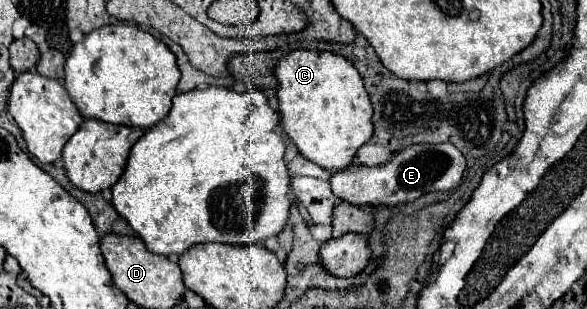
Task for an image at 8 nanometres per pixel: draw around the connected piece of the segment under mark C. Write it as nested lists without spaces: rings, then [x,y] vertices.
[[[296,50],[278,62],[276,78],[280,124],[300,154],[330,172],[348,168],[358,148],[374,134],[372,102],[352,62],[332,52]]]

